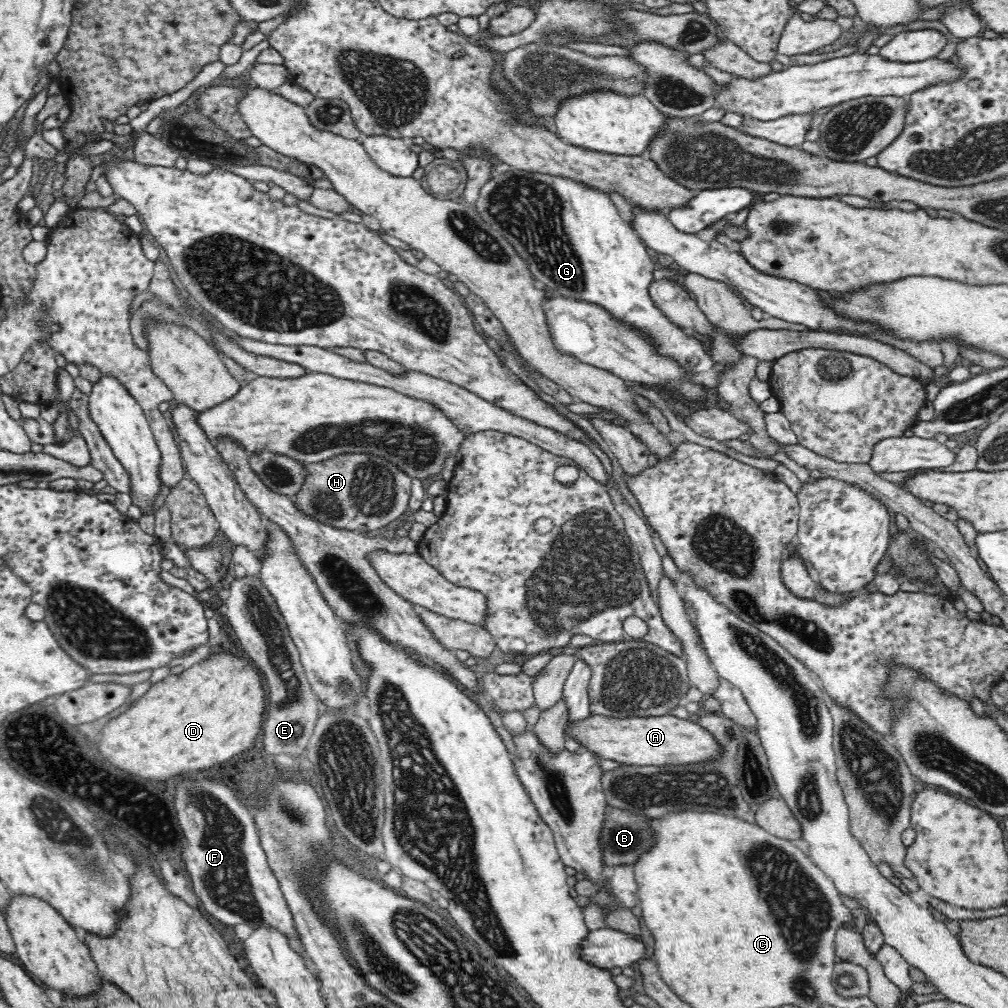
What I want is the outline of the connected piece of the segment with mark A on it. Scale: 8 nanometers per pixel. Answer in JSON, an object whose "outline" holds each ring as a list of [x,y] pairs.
{"outline":[[[590,715],[570,723],[567,734],[604,760],[616,760],[634,766],[677,766],[717,761],[722,745],[711,732],[690,719],[673,715],[615,719]]]}

